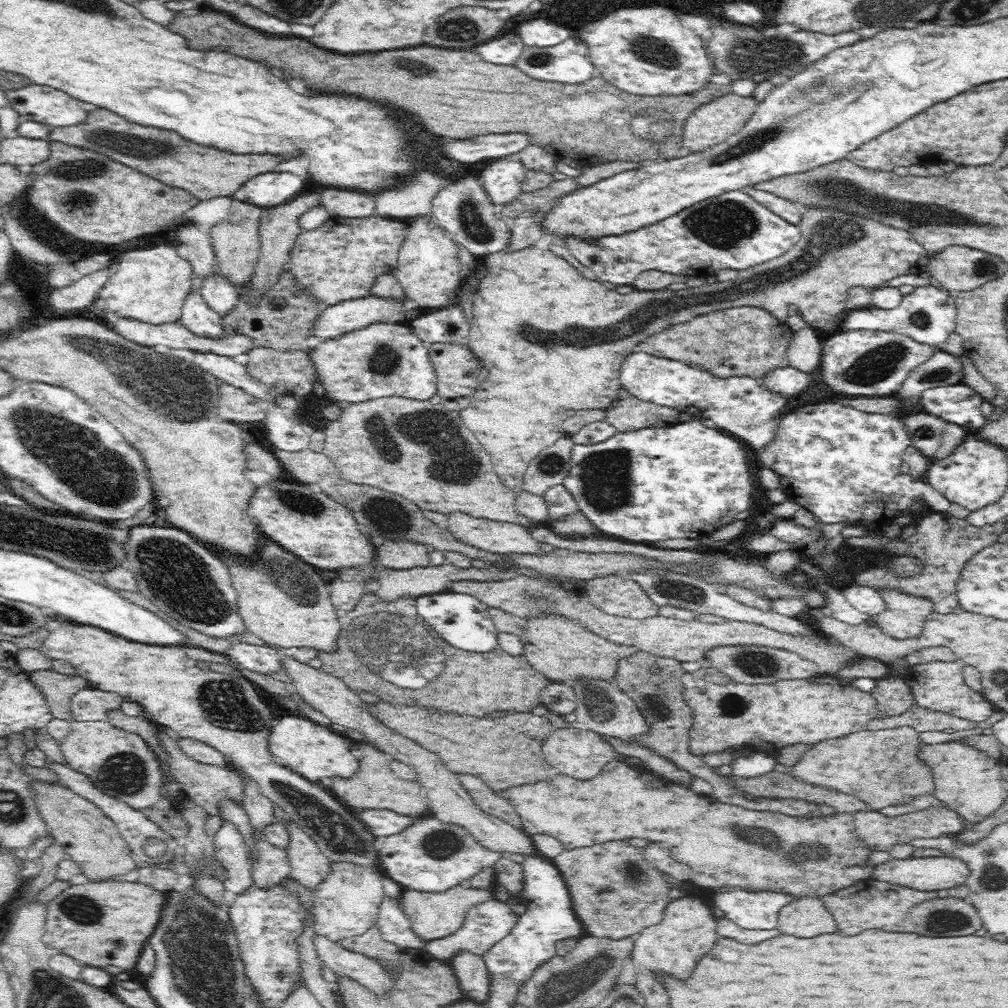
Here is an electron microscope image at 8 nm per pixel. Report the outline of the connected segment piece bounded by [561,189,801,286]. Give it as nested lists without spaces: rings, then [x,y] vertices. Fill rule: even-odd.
[[[741,189],[706,199],[624,234],[596,237],[566,234],[561,241],[582,266],[594,272],[597,282],[632,286],[639,274],[647,270],[687,278],[707,278],[724,268],[743,271],[781,257],[801,238],[798,225],[786,222]]]

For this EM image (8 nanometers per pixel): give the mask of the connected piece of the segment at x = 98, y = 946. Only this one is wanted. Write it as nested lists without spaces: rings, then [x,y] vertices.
[[[110,879],[91,880],[85,884],[74,884],[59,890],[44,906],[44,931],[41,941],[48,946],[48,956],[64,953],[82,965],[103,968],[112,964],[130,972],[136,964],[136,956],[152,934],[158,912],[164,902],[160,891],[142,884],[114,881]]]

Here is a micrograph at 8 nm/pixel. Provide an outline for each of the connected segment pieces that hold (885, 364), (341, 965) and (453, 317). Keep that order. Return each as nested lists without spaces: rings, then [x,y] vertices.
[[[865,330],[838,333],[824,338],[818,376],[830,390],[838,394],[890,397],[898,390],[906,374],[914,366],[928,360],[928,356],[935,351],[896,333]]]
[[[315,933],[312,945],[318,955],[318,960],[331,968],[337,974],[356,978],[356,982],[370,986],[372,990],[388,990],[388,976],[368,958],[342,949],[338,943],[330,941],[326,936]]]
[[[458,304],[441,311],[426,312],[405,323],[427,345],[463,344],[471,325]]]

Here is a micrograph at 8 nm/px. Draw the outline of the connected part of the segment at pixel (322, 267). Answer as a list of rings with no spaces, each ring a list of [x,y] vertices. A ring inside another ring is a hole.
[[[366,217],[366,218],[332,218],[314,230],[302,230],[288,250],[285,270],[294,276],[302,291],[310,297],[323,302],[328,307],[340,304],[345,300],[362,298],[372,295],[373,287],[378,278],[386,274],[393,274],[398,260],[399,250],[406,240],[409,227],[394,218]]]

